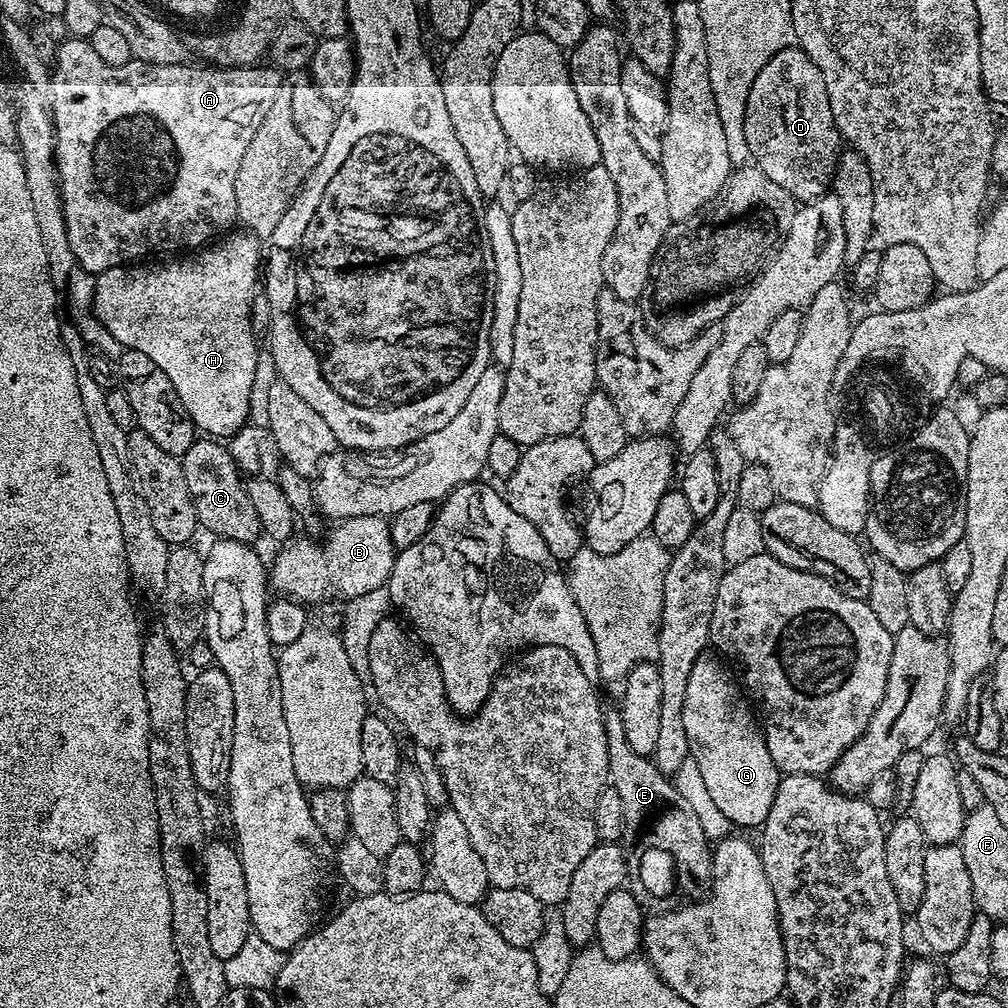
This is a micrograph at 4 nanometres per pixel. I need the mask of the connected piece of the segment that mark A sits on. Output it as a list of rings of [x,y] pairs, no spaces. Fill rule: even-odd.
[[[69,38],[59,41],[56,45],[56,59],[50,72],[50,115],[56,137],[56,174],[60,182],[60,206],[64,211],[66,238],[76,264],[92,272],[91,274],[99,274],[129,262],[139,261],[136,260],[139,256],[148,256],[151,252],[176,254],[181,250],[199,250],[215,241],[221,234],[227,233],[237,223],[234,178],[238,174],[242,154],[246,154],[254,134],[258,134],[258,126],[262,126],[262,118],[266,118],[270,106],[274,103],[274,94],[278,94],[282,76],[272,66],[218,68],[192,63],[144,64],[140,60],[132,60],[126,66],[106,66],[106,62],[102,62],[102,58],[94,54],[94,46],[87,39]]]

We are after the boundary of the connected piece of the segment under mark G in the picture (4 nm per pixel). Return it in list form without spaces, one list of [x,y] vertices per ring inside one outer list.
[[[705,654],[698,662],[694,662],[694,670],[690,670],[690,683],[686,685],[682,722],[686,726],[688,751],[694,762],[698,762],[698,771],[702,774],[702,782],[706,791],[710,793],[710,798],[714,798],[714,806],[718,806],[718,810],[726,814],[729,825],[759,829],[770,814],[770,806],[774,802],[774,794],[780,785],[782,773],[777,768],[774,758],[770,758],[770,750],[764,741],[761,725],[754,712],[752,717],[752,712],[748,709],[749,701],[741,685],[734,676],[732,681],[731,674],[723,668],[725,665],[719,659],[711,660],[710,656]]]

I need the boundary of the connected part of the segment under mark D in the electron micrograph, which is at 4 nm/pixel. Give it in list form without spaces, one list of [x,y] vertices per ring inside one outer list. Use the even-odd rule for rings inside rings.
[[[789,46],[782,49],[774,54],[774,58],[770,58],[770,62],[766,62],[766,66],[762,66],[762,70],[758,70],[758,78],[754,78],[754,86],[750,86],[746,102],[744,129],[748,154],[755,167],[760,168],[766,178],[778,182],[778,186],[782,186],[782,190],[789,192],[797,201],[816,200],[829,191],[830,177],[836,167],[842,137],[830,110],[826,82],[822,82],[818,66],[814,66],[814,62],[801,48]]]

